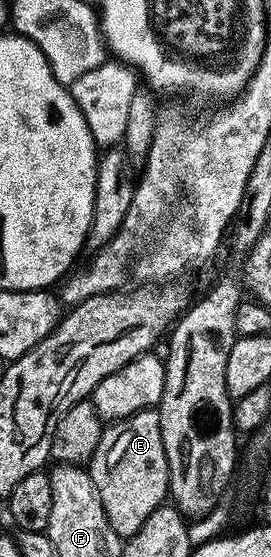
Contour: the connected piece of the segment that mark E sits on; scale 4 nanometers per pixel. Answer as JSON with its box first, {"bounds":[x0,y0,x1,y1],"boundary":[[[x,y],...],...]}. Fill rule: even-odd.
{"bounds":[87,409,170,540],"boundary":[[[156,409],[144,410],[106,429],[87,473],[103,500],[111,528],[123,540],[131,539],[152,514],[170,497],[167,451],[163,444],[160,416]]]}

